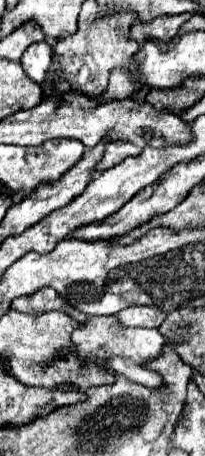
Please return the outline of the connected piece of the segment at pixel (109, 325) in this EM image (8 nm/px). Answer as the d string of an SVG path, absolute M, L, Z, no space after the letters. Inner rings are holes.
M91 316L77 330L73 330L71 340L75 344L75 350L81 356L101 356L101 354L105 354L105 358L109 358L109 362L113 362L113 360L117 362L117 364L113 364L113 366L117 366L115 370L129 376L131 380L135 380L143 386L149 386L149 388L161 386L161 376L159 374L141 368L141 364L145 360L155 358L157 354L161 354L165 338L159 334L159 330L127 328L127 326L121 326L121 322L117 322L115 316Z

